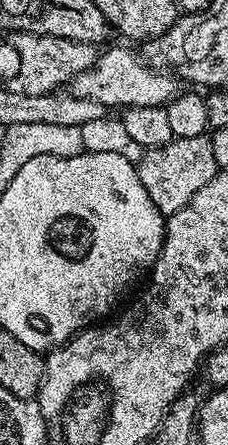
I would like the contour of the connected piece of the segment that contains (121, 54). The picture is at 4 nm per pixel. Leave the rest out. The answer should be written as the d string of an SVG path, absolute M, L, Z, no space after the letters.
M109 48L105 49L107 52L103 56L101 53L95 59L92 67L76 74L76 78L70 81L68 85L69 91L80 98L92 98L92 102L100 102L107 110L114 110L117 104L122 110L128 108L160 108L169 104L178 95L180 91L179 81L169 71L151 68L135 49L133 52L130 48Z

